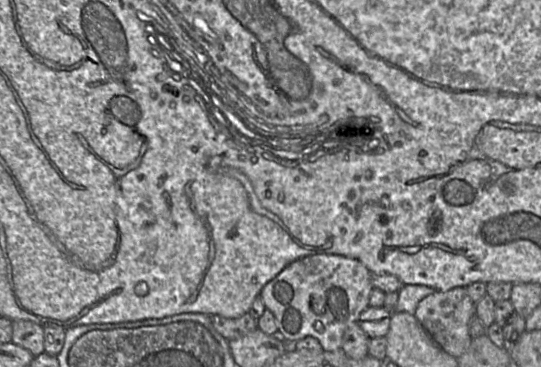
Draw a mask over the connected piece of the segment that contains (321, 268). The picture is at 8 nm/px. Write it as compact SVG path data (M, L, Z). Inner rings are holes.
M309 255L287 265L277 276L267 282L259 296L265 307L274 317L279 335L287 343L312 336L321 344L324 351L341 350L342 338L346 329L358 321L360 314L369 306L373 289L372 273L360 261L341 255Z

